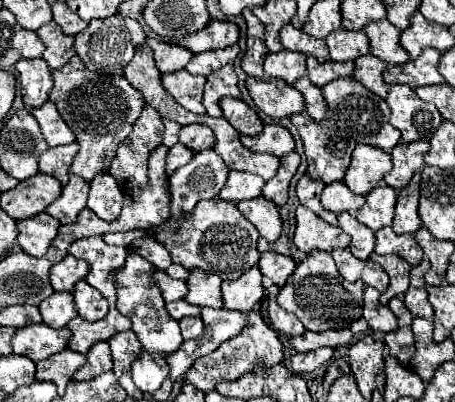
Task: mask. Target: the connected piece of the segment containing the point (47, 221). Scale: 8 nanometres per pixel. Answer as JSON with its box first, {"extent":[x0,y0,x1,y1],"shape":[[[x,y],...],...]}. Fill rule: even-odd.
{"extent":[17,212,59,256],"shape":[[[41,212],[37,216],[31,216],[27,220],[17,222],[17,244],[27,252],[29,256],[43,256],[47,248],[51,246],[53,238],[59,230],[57,218],[49,216],[47,212]]]}

